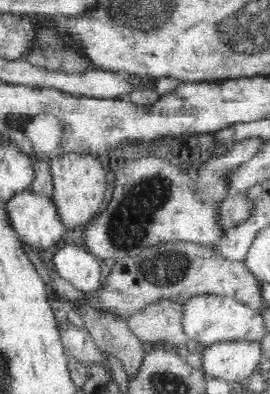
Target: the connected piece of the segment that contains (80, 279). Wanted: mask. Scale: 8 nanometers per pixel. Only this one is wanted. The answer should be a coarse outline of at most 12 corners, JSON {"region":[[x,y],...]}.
{"region":[[60,243],[53,264],[77,290],[100,285],[97,256],[79,244]]}

